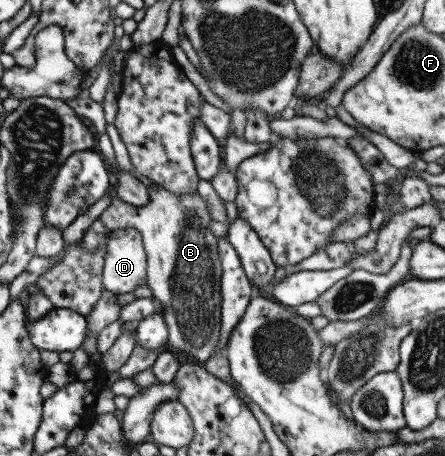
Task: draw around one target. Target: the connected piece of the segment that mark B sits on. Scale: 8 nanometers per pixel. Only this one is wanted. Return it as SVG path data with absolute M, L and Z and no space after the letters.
M153 183L147 188L148 198L144 206L132 206L118 197L111 198L110 204L101 210L101 223L112 232L124 227L134 228L141 236L141 244L146 256L145 285L151 290L152 300L158 309L164 324L167 326L167 342L172 352L182 352L184 356L192 356L198 363L204 363L215 350L221 326L221 295L220 278L221 266L218 260L216 238L208 230L210 212L204 200L197 193L175 195L166 187Z

